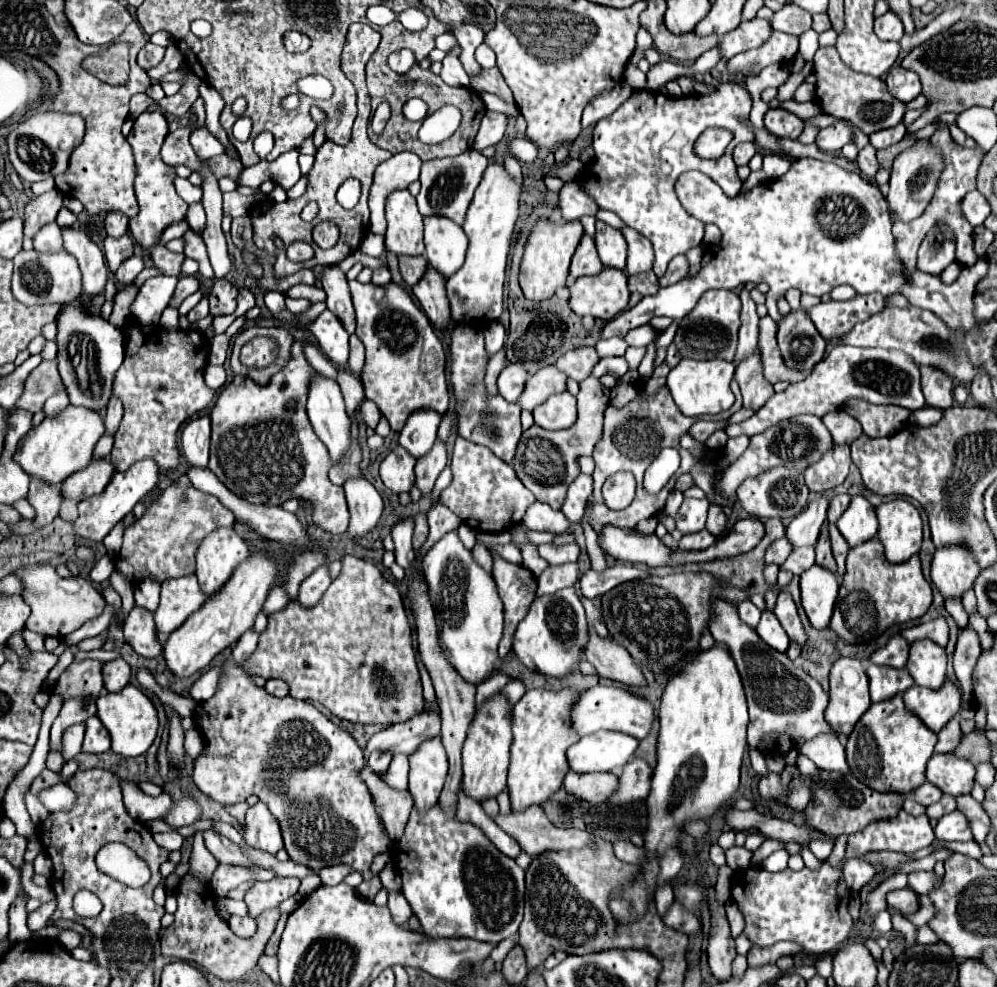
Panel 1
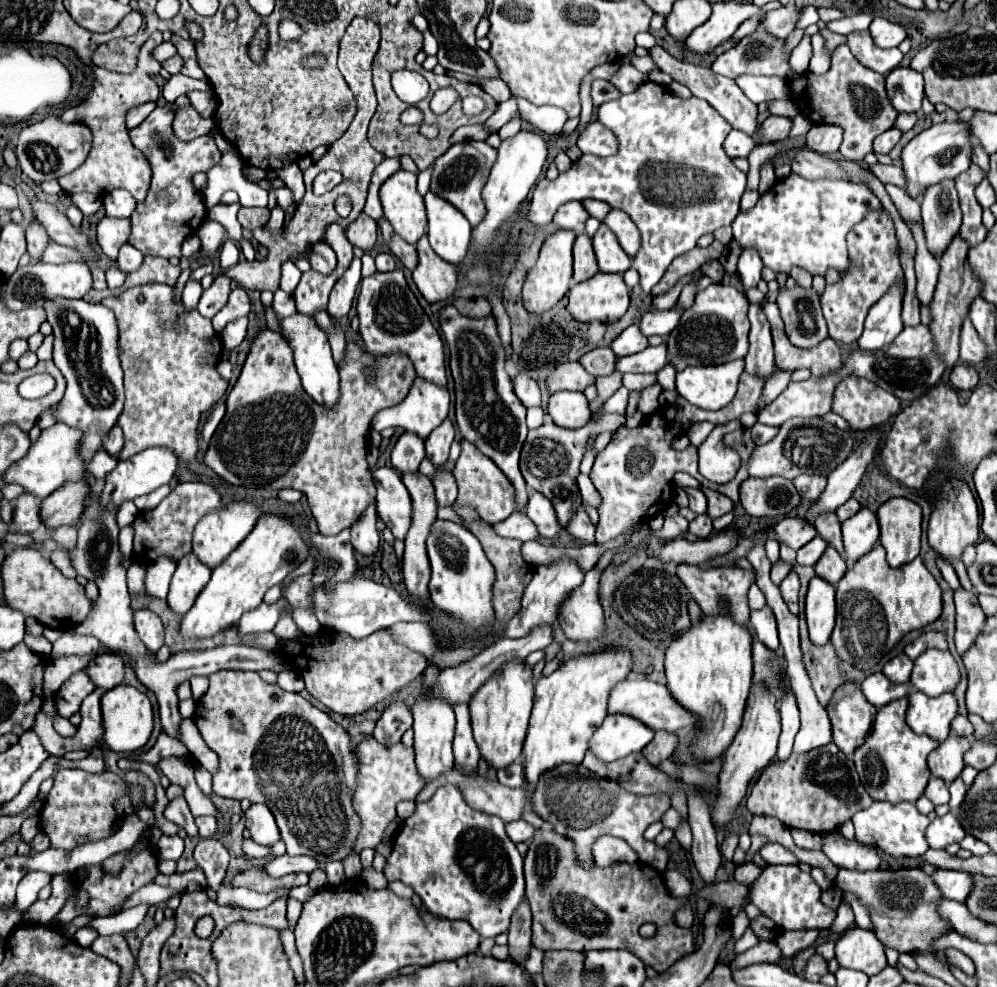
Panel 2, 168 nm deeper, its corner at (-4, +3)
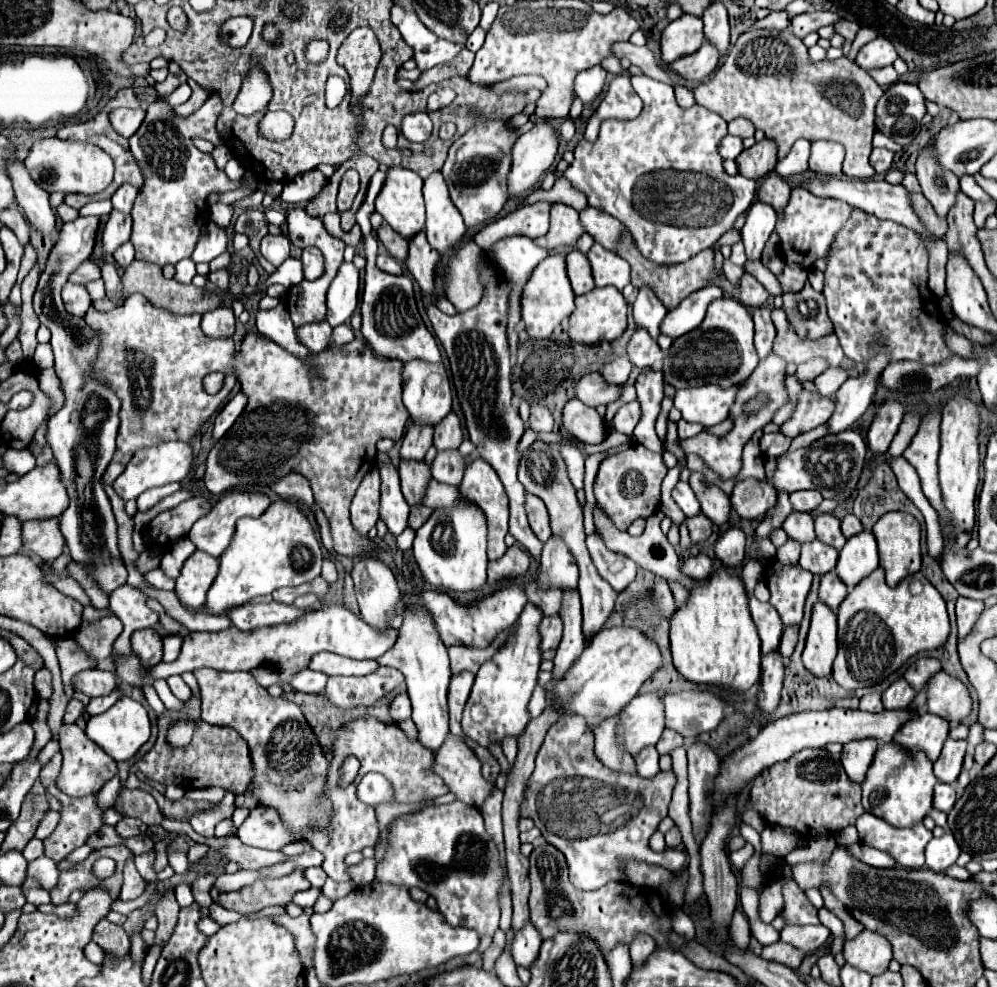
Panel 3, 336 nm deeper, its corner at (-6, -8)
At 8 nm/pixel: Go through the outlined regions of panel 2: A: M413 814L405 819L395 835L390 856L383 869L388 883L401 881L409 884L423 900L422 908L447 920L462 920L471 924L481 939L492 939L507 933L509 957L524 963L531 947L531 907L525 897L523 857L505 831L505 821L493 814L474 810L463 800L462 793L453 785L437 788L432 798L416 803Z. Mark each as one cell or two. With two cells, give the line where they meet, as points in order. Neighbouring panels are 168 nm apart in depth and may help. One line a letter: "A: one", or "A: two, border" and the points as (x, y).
A: two, border (525, 897), (513, 910), (507, 932)

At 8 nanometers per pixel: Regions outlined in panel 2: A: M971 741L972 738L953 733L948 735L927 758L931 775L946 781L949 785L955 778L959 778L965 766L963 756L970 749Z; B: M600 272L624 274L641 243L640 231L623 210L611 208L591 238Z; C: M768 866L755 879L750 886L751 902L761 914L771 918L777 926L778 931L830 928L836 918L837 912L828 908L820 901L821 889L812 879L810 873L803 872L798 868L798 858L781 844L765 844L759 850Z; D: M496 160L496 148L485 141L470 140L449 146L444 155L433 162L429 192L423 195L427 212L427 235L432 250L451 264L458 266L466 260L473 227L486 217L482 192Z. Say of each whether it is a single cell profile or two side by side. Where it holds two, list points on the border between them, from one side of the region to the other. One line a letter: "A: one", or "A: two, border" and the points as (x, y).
A: one
B: two, border (601, 223), (609, 229), (622, 250), (631, 259)
C: two, border (768, 865), (788, 863), (796, 865)
D: two, border (429, 191), (431, 190), (435, 194), (447, 199), (473, 226)

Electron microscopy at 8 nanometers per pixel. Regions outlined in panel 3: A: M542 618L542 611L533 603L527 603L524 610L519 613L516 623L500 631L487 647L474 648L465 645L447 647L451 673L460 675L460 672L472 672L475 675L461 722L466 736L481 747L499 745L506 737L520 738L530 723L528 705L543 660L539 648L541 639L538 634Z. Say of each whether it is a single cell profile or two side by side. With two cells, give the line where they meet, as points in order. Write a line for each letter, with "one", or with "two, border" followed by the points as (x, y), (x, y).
A: two, border (515, 624), (514, 632), (495, 655), (489, 658), (477, 670), (475, 676)

